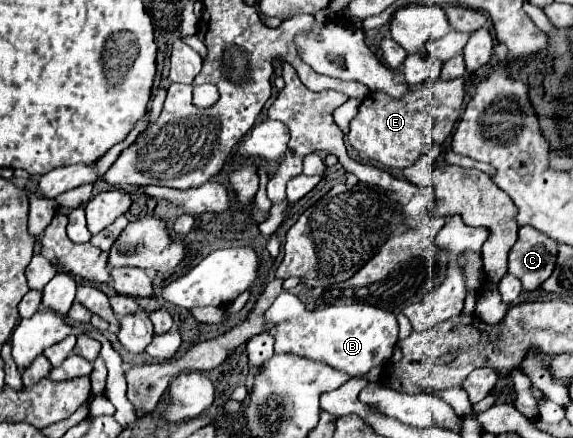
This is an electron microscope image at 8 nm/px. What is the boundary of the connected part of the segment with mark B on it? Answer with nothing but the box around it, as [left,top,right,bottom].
[264,291,398,375]

